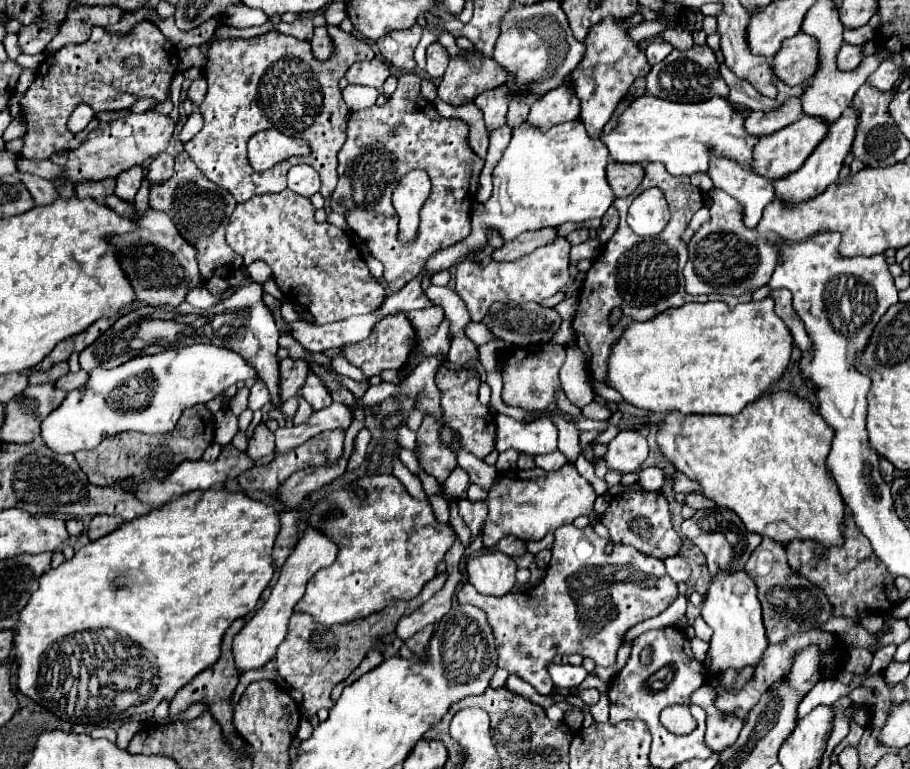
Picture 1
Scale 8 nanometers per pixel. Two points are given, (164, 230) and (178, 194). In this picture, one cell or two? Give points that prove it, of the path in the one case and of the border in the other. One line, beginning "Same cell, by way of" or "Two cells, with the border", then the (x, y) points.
Two cells, with the border (150, 208), (167, 214), (171, 221), (174, 221), (179, 235), (196, 249), (196, 262), (199, 266), (200, 278), (204, 284)

